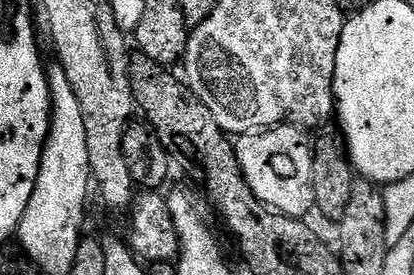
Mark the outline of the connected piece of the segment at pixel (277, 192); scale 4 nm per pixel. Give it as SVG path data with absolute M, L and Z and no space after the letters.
M282 124L252 134L241 134L236 137L235 147L243 178L247 186L251 186L259 202L281 212L284 216L294 218L308 217L308 212L314 211L311 178L313 145L306 129L292 124Z

